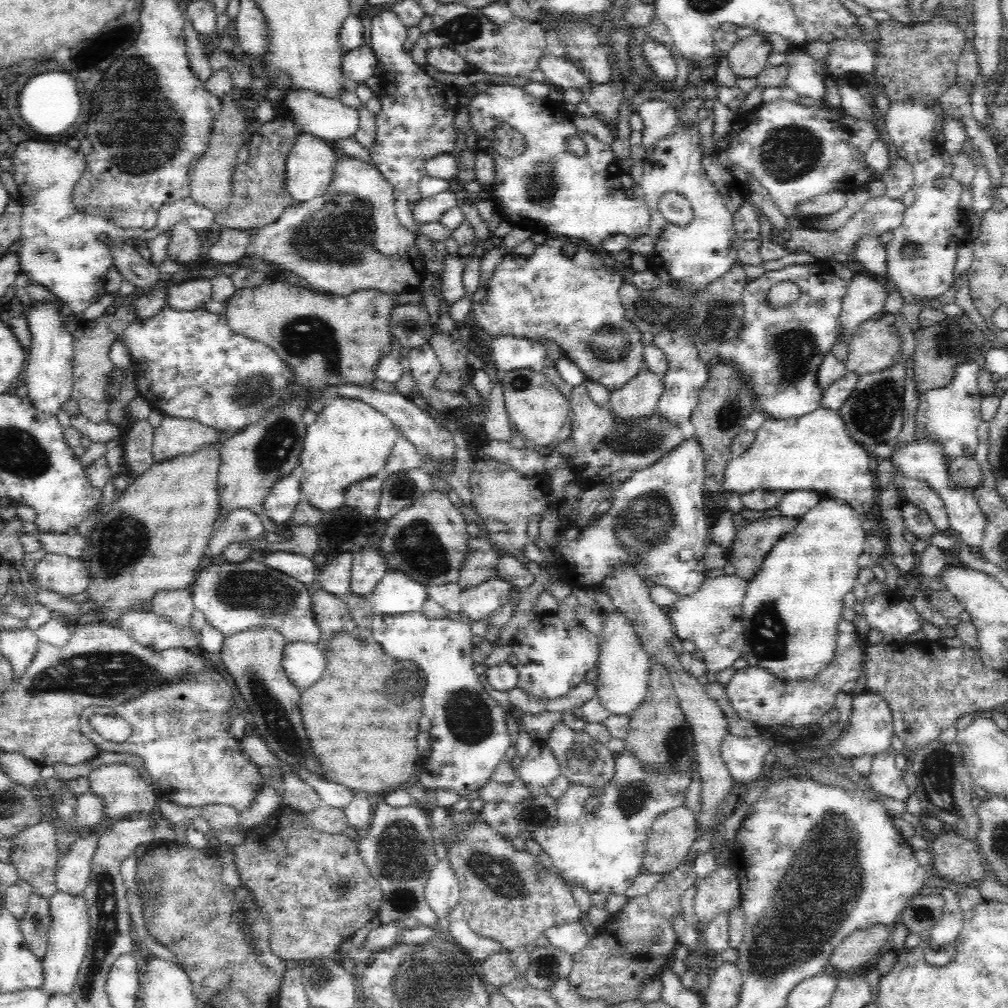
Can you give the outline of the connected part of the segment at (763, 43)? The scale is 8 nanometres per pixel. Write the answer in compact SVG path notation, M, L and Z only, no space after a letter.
M762 36L740 38L727 52L728 66L738 78L757 78L767 67L767 58L772 48Z

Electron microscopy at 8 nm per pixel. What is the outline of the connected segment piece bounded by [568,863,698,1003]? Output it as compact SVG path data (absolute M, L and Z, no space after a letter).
M692 863L681 864L678 868L665 872L665 876L655 882L652 889L642 895L636 895L629 899L628 903L624 905L623 909L611 916L611 920L598 929L598 934L593 939L589 939L588 944L575 954L573 958L573 966L569 974L568 981L570 981L570 989L576 993L582 1000L607 1000L610 1003L626 1002L628 1000L638 1000L638 988L642 984L642 980L652 978L652 976L659 976L662 970L665 969L665 962L663 962L664 954L668 954L678 937L672 931L672 918L679 914L681 900L684 892L698 880Z

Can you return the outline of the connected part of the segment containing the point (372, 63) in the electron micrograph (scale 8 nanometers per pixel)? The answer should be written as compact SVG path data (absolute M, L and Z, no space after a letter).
M360 44L344 55L343 75L358 84L364 83L367 78L374 76L378 61L370 44Z

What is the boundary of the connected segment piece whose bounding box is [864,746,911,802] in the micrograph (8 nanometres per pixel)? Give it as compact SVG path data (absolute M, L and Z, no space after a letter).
M890 746L884 754L873 757L869 775L865 777L864 784L877 794L884 794L894 800L902 800L910 796L908 785L904 781L902 769L895 765L895 751Z

